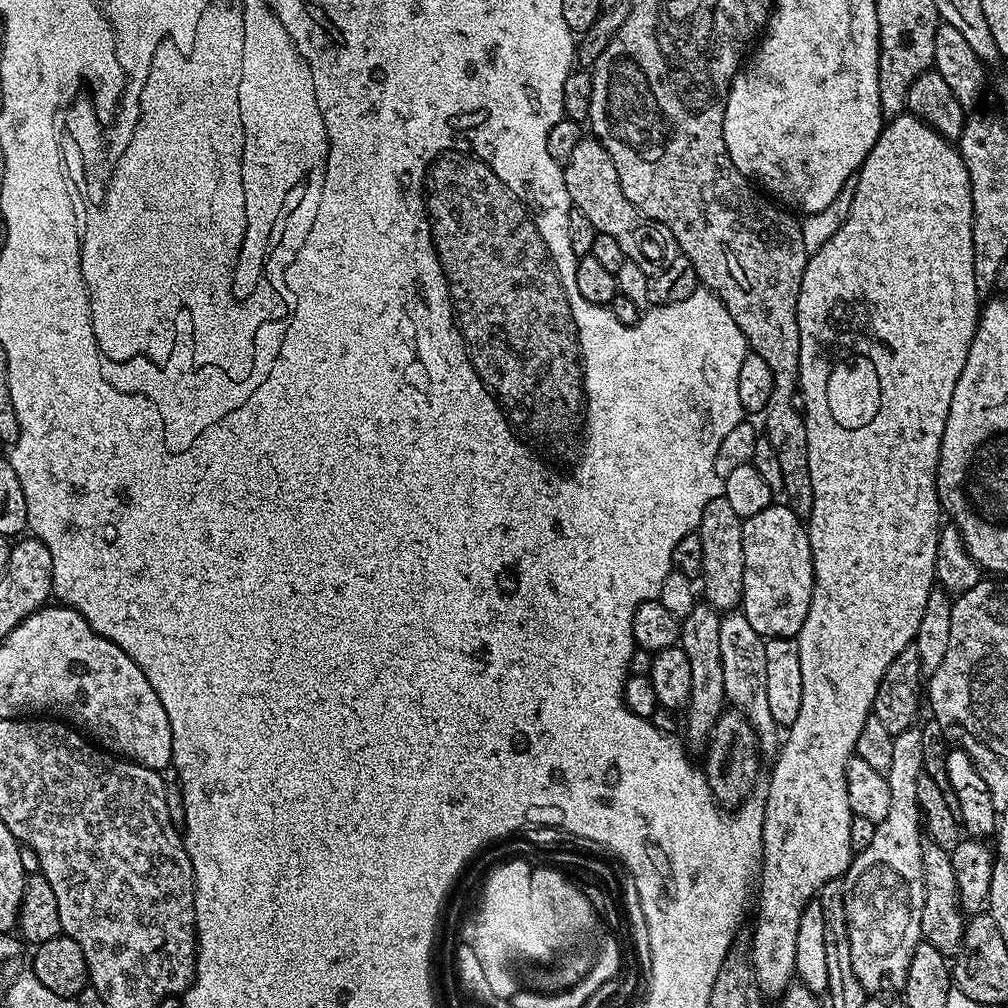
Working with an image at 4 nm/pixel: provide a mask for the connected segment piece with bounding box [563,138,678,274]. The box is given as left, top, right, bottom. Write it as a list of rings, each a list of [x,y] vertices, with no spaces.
[[[581,138],[578,146],[574,146],[574,154],[570,154],[567,164],[563,165],[566,190],[572,199],[572,206],[582,210],[586,218],[596,227],[597,232],[610,234],[622,246],[625,257],[649,274],[662,271],[678,255],[676,239],[665,224],[657,220],[649,220],[640,215],[638,209],[622,194],[622,186],[618,182],[618,170],[614,170],[614,162],[610,154],[595,138]]]

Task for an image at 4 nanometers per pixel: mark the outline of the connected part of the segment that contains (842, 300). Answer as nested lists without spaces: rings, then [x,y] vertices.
[[[911,114],[893,116],[880,129],[878,142],[874,142],[870,154],[865,158],[854,179],[856,181],[854,202],[850,202],[850,214],[846,222],[842,222],[838,234],[834,234],[834,238],[830,238],[830,242],[826,242],[822,250],[809,255],[808,265],[802,274],[802,286],[798,290],[798,304],[816,304],[816,324],[820,324],[820,320],[824,320],[824,324],[832,320],[832,328],[836,328],[836,332],[832,332],[832,352],[828,352],[828,336],[824,336],[824,340],[816,336],[816,344],[812,344],[812,332],[808,332],[808,344],[800,344],[798,392],[802,397],[806,426],[810,486],[814,486],[814,506],[806,518],[814,586],[806,622],[802,622],[800,635],[795,637],[798,658],[802,661],[802,710],[798,710],[798,718],[794,718],[792,725],[787,728],[786,735],[775,753],[776,761],[772,764],[772,777],[768,780],[768,796],[763,797],[764,850],[762,863],[758,869],[760,909],[756,912],[756,933],[751,933],[750,936],[750,959],[755,983],[759,991],[761,988],[762,991],[769,992],[772,998],[784,993],[797,975],[795,946],[802,912],[814,900],[821,888],[826,887],[831,880],[841,879],[852,865],[854,853],[850,846],[850,822],[853,814],[850,810],[846,782],[848,759],[856,751],[858,733],[862,731],[866,718],[872,715],[872,703],[878,694],[882,674],[886,674],[890,662],[894,662],[894,658],[898,658],[898,654],[902,654],[902,650],[906,650],[915,641],[918,622],[922,622],[926,602],[937,583],[936,555],[942,527],[940,521],[942,505],[936,489],[936,467],[942,446],[942,430],[946,430],[946,414],[950,414],[950,398],[954,398],[954,386],[958,386],[962,366],[966,366],[966,358],[970,354],[976,324],[980,321],[982,311],[982,293],[974,286],[972,187],[970,174],[966,170],[966,162],[960,156],[959,147],[942,134],[935,132],[917,116]]]

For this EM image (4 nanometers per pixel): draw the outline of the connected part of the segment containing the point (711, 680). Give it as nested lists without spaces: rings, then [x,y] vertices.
[[[698,602],[695,603],[690,614],[681,619],[679,647],[690,661],[690,698],[686,709],[688,721],[685,724],[683,721],[682,724],[682,728],[688,731],[686,740],[689,745],[707,745],[717,718],[726,711],[721,647],[719,645],[720,617],[718,611],[706,602]]]

